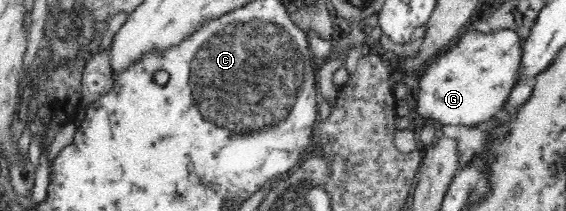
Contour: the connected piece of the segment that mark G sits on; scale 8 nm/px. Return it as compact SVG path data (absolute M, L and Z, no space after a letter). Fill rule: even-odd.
M511 28L499 31L471 31L451 47L450 52L439 57L427 68L419 82L419 112L426 120L434 120L445 127L476 125L494 117L503 110L520 84L524 83L525 39Z

